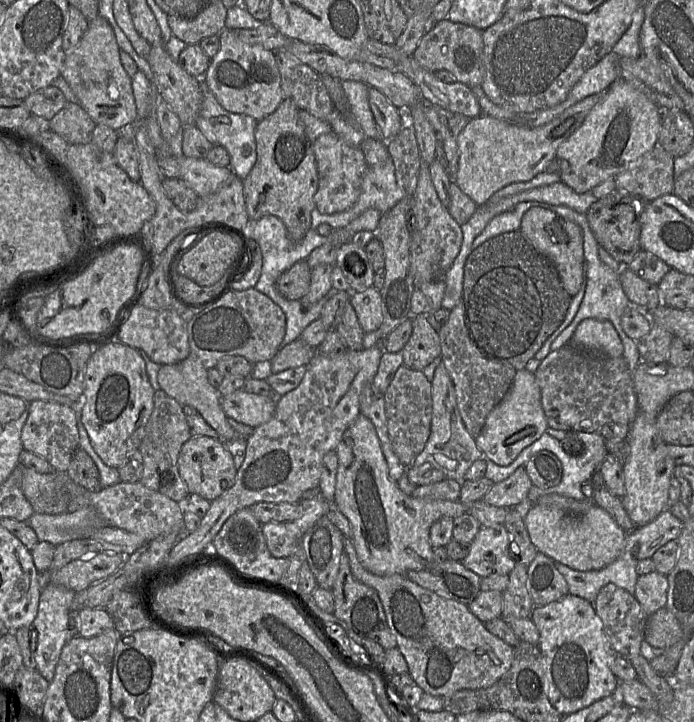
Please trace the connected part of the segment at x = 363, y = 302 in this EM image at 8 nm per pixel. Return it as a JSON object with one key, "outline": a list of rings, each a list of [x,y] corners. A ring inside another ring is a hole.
{"outline":[[[370,287],[351,294],[350,303],[365,333],[379,329],[383,322],[383,302],[380,291]]]}

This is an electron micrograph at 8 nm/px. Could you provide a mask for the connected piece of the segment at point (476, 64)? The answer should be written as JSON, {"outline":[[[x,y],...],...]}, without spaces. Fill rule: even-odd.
{"outline":[[[442,19],[434,22],[432,28],[420,40],[412,57],[428,71],[449,71],[456,82],[469,87],[481,86],[483,80],[483,30]]]}

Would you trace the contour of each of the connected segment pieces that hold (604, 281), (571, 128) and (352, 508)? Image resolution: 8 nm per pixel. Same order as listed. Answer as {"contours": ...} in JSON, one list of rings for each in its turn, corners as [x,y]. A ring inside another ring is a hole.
{"contours":[[[[544,203],[541,204],[541,207],[552,210],[559,216],[570,220],[580,226],[583,232],[583,251],[587,266],[586,290],[579,309],[572,322],[553,341],[550,347],[550,352],[555,351],[570,342],[576,327],[584,319],[594,318],[598,320],[608,320],[614,325],[617,333],[619,334],[624,348],[623,357],[627,361],[632,373],[637,365],[641,362],[641,358],[637,348],[637,341],[628,337],[622,328],[622,316],[626,307],[629,306],[630,301],[622,289],[619,280],[619,274],[600,260],[598,252],[599,244],[594,237],[592,230],[590,229],[585,213],[577,212],[564,205]]],[[[607,90],[584,98],[539,127],[515,125],[487,115],[470,119],[457,138],[459,160],[454,183],[480,205],[504,186],[528,181],[546,171],[555,159],[559,145],[583,123],[606,92]]],[[[362,414],[344,432],[335,452],[338,458],[335,503],[351,525],[353,544],[362,566],[376,575],[406,574],[432,566],[435,557],[430,542],[431,526],[442,517],[454,519],[468,513],[469,506],[460,501],[415,498],[401,491],[389,476],[375,426]]]]}

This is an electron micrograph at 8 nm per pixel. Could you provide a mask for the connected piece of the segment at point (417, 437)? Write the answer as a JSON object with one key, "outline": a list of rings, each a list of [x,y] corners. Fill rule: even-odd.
{"outline":[[[400,366],[384,393],[387,428],[393,450],[400,462],[413,466],[416,457],[423,451],[431,429],[432,386],[422,371]]]}

